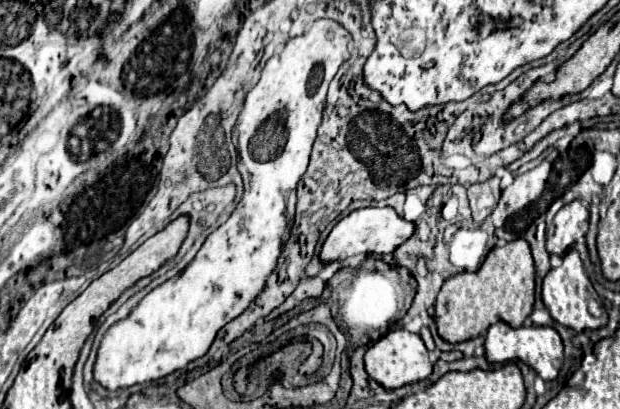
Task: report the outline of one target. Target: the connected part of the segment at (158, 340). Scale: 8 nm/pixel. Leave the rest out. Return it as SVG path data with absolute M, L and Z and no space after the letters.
M319 18L309 26L309 30L303 36L289 38L283 50L267 60L261 72L261 80L247 94L245 106L233 128L233 134L237 136L239 170L245 182L245 194L241 202L237 204L235 212L229 216L229 220L207 236L207 240L203 242L195 258L189 262L189 266L181 274L153 288L131 310L127 318L115 322L105 332L105 336L99 342L97 360L93 366L93 376L103 388L107 390L129 388L139 382L159 380L179 368L185 368L195 358L203 356L209 350L211 342L215 340L215 334L227 322L243 314L247 306L251 304L251 300L255 300L255 296L263 292L269 274L275 270L283 244L289 238L289 232L295 220L297 184L307 170L311 146L317 136L317 128L321 124L321 116L325 108L327 86L337 74L339 66L349 56L349 42L351 42L349 30L345 30L335 20Z

